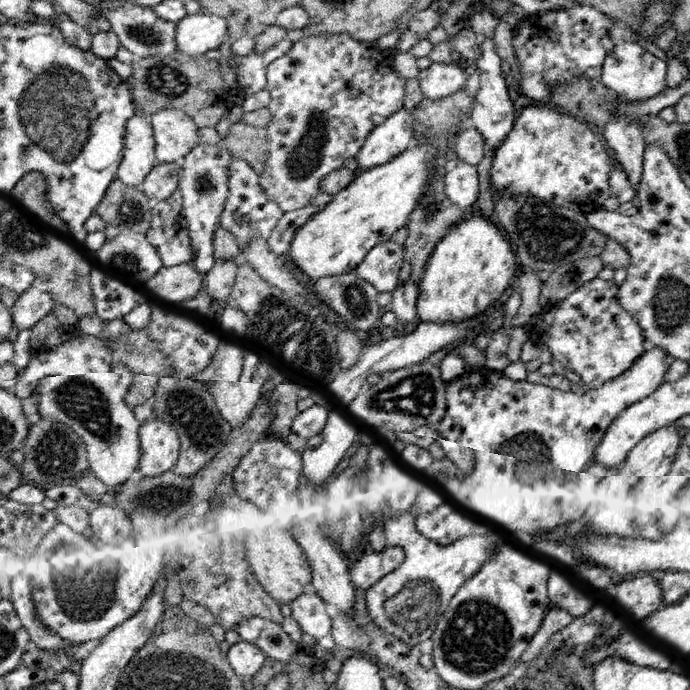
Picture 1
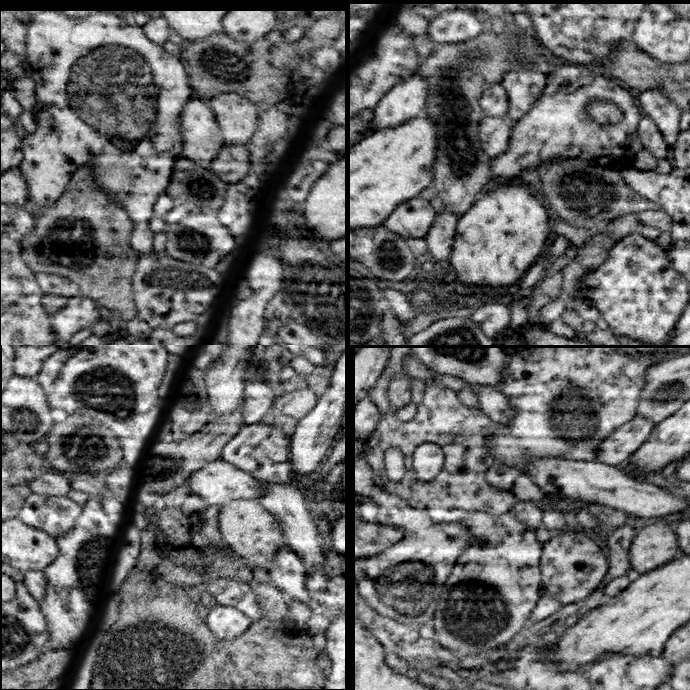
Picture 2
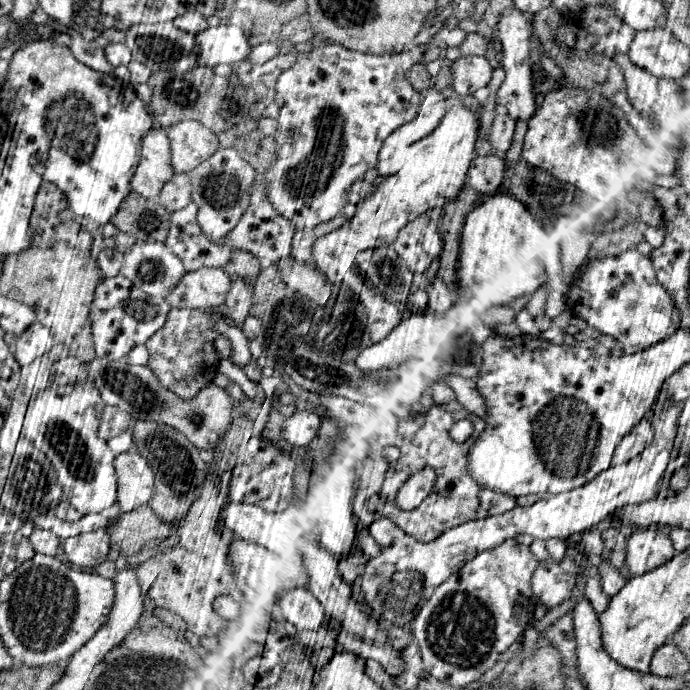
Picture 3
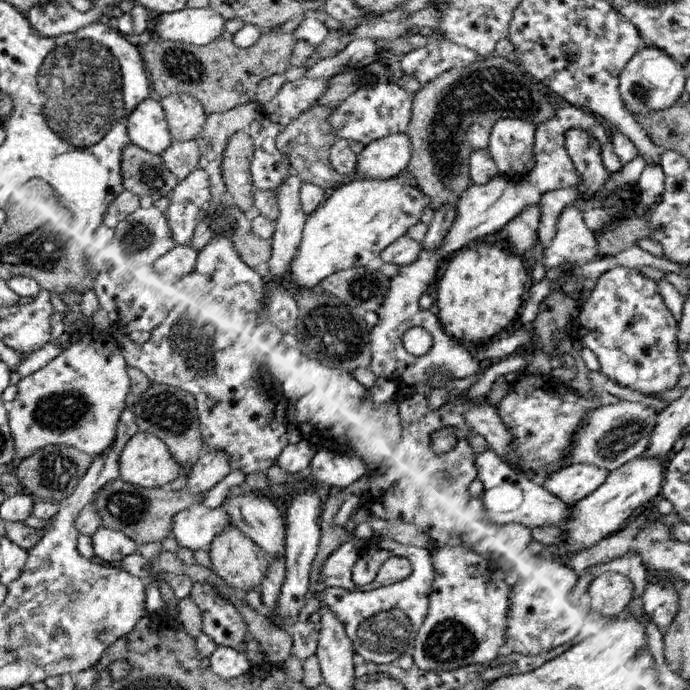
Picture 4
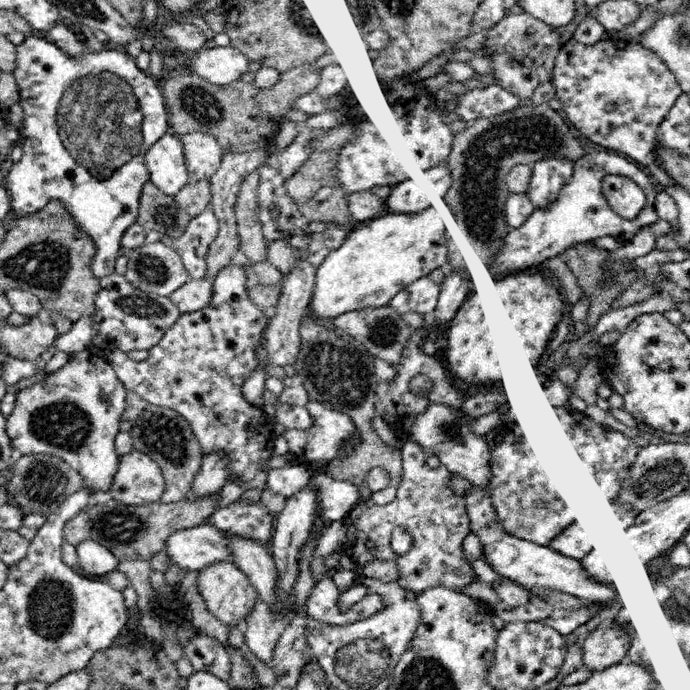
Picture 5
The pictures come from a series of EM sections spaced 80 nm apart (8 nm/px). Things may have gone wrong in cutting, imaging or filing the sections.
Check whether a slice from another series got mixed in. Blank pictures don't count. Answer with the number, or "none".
none

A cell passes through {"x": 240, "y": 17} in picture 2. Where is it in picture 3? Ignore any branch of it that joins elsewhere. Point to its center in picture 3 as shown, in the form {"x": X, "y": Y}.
{"x": 224, "y": 45}

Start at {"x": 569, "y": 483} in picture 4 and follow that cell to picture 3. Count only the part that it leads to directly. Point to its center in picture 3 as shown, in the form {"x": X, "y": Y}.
{"x": 635, "y": 443}

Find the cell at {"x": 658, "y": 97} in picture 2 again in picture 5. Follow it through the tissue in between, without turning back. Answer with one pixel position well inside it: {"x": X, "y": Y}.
{"x": 689, "y": 224}

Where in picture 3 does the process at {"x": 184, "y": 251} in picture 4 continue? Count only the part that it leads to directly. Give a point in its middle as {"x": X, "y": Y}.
{"x": 207, "y": 288}

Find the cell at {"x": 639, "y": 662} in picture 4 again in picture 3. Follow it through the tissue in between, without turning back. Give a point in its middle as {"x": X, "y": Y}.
{"x": 668, "y": 661}

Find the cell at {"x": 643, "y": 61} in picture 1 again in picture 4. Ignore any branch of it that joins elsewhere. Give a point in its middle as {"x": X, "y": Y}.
{"x": 652, "y": 81}

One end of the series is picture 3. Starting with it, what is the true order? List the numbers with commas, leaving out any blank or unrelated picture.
3, 1, 2, 5, 4

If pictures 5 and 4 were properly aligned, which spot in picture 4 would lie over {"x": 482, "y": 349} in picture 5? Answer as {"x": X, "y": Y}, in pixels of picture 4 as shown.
{"x": 471, "y": 298}

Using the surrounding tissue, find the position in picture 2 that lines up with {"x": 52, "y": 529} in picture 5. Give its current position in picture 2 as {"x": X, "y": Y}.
{"x": 100, "y": 494}

